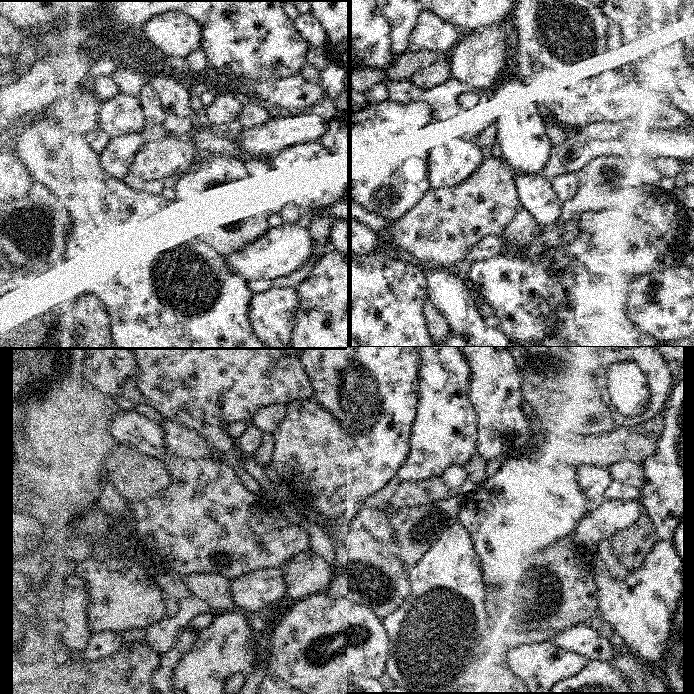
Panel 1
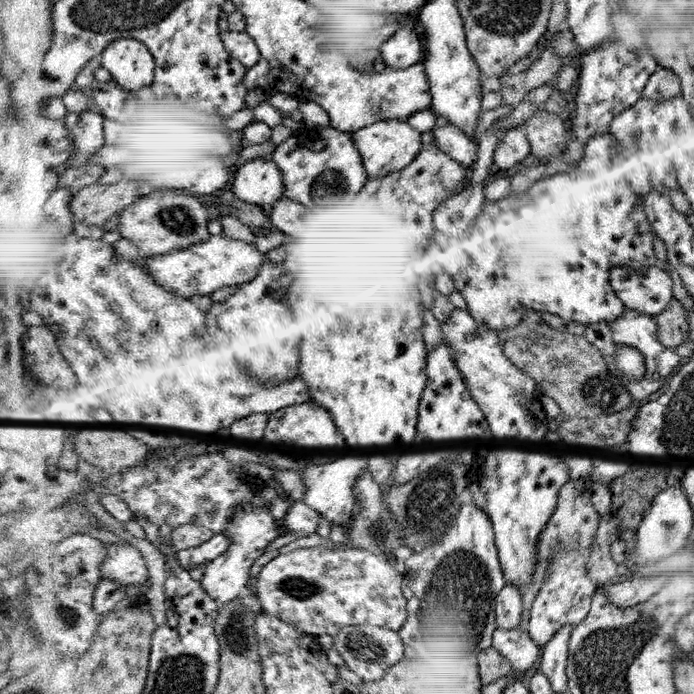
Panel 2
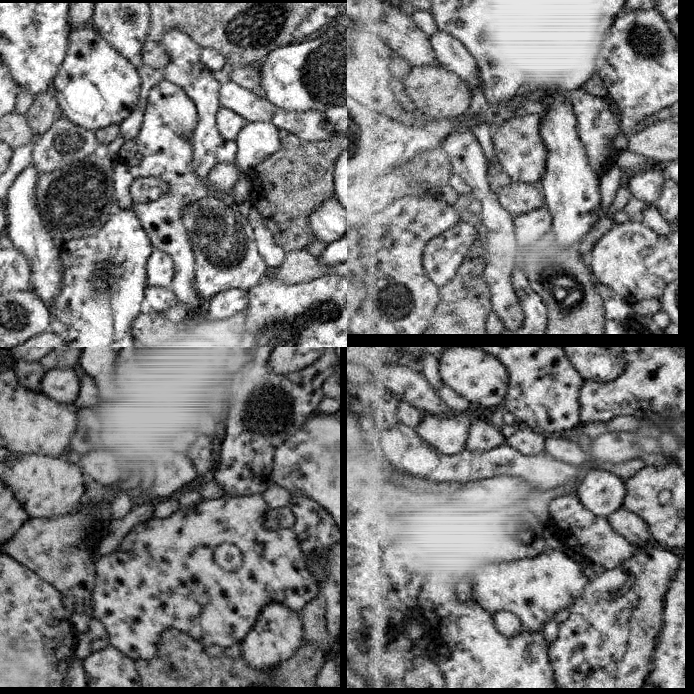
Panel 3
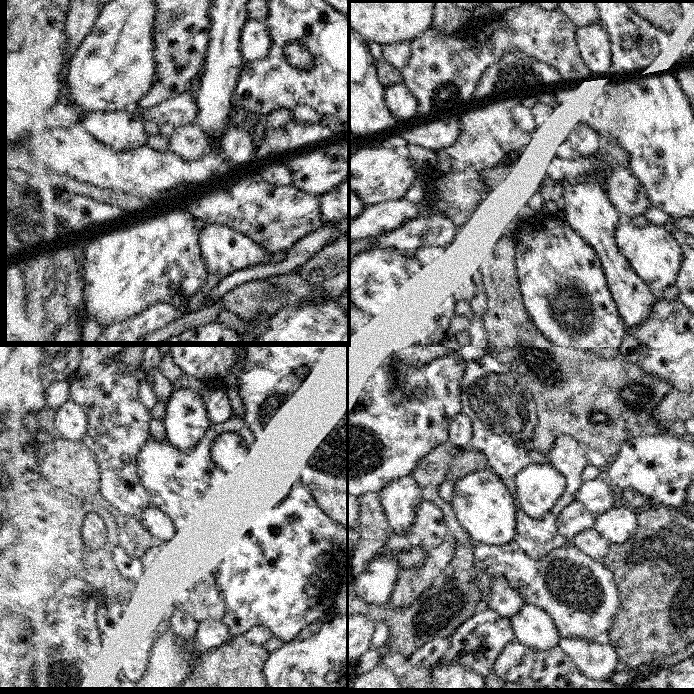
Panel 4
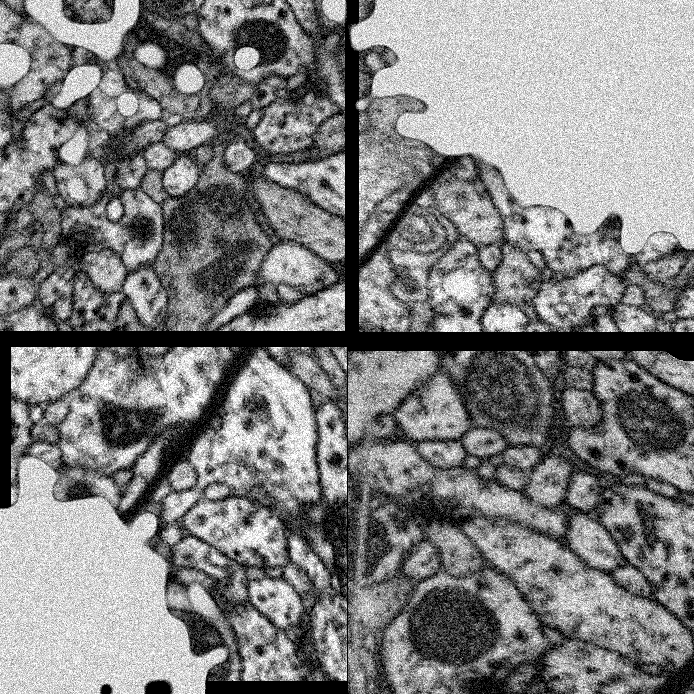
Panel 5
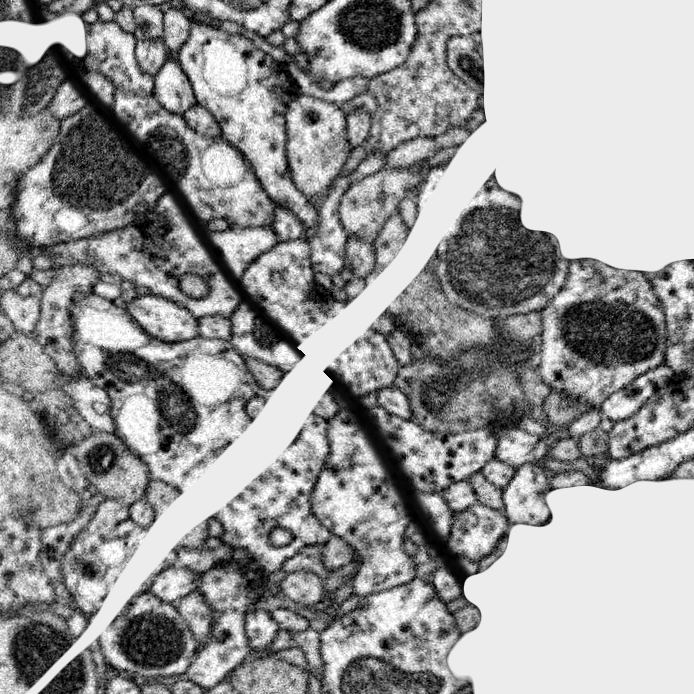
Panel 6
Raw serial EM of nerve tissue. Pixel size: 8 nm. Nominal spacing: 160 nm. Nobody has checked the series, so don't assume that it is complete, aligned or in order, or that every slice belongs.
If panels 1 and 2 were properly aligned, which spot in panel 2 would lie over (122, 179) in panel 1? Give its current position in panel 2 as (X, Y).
(78, 217)

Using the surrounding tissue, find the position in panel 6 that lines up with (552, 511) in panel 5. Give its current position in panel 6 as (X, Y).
(156, 58)

